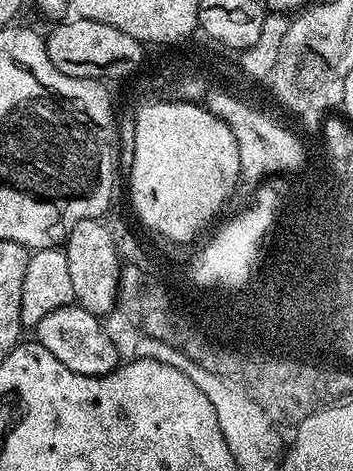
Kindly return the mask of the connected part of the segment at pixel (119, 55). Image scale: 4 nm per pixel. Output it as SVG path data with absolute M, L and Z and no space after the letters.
M86 17L72 20L54 24L57 26L45 37L47 55L51 55L51 63L55 63L55 67L59 67L63 75L110 83L109 81L117 81L120 77L132 78L138 72L136 69L144 63L145 53L141 50L144 49L142 42L136 37L102 21L89 21Z

